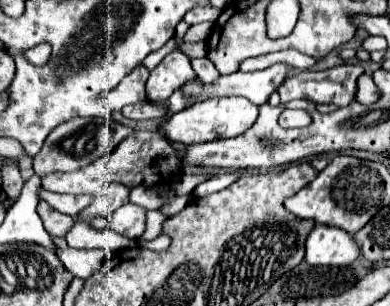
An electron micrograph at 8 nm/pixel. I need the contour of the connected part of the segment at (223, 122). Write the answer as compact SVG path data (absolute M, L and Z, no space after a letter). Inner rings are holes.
M220 97L220 99L210 99L204 103L196 103L190 109L184 109L170 119L166 119L162 131L170 141L180 141L186 145L192 143L206 143L212 139L220 137L236 137L244 131L248 131L258 117L258 107L252 105L244 97Z

